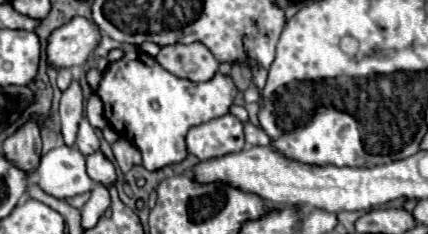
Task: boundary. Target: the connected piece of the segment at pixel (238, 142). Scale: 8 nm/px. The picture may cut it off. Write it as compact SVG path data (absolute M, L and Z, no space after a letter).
M232 113L192 127L186 137L188 153L196 155L200 161L242 151L244 145L244 123Z

